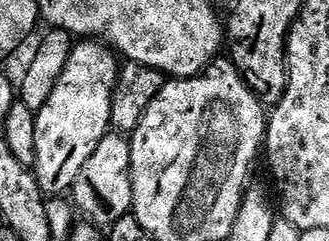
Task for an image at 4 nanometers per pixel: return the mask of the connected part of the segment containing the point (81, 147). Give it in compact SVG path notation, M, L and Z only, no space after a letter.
M84 39L73 44L69 62L58 79L53 95L35 114L34 172L45 194L67 194L80 173L84 172L84 165L94 155L95 149L110 133L112 100L121 66L117 54L99 40Z

